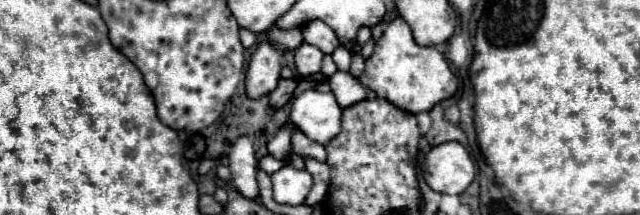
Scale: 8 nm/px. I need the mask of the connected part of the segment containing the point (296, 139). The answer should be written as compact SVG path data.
M293 129L293 133L291 133L291 151L301 155L301 157L313 157L313 159L319 159L319 161L325 161L325 157L327 157L325 147L315 143L315 141L311 141L299 129Z

